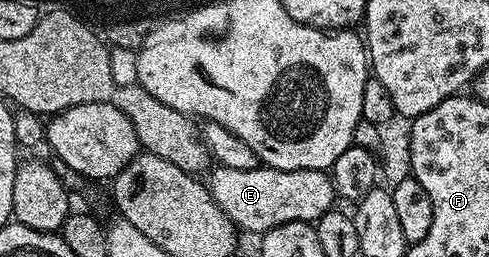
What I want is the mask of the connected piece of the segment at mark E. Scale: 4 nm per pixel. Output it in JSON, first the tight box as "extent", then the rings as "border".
{"extent":[208,165,335,233],"border":[[[259,165],[248,169],[228,169],[227,167],[215,166],[214,172],[208,180],[210,196],[216,201],[235,228],[246,231],[258,231],[265,233],[273,227],[279,227],[285,223],[314,223],[325,211],[331,210],[332,201],[335,200],[334,187],[330,182],[330,176],[325,171],[313,171],[312,169],[276,169]]]}

